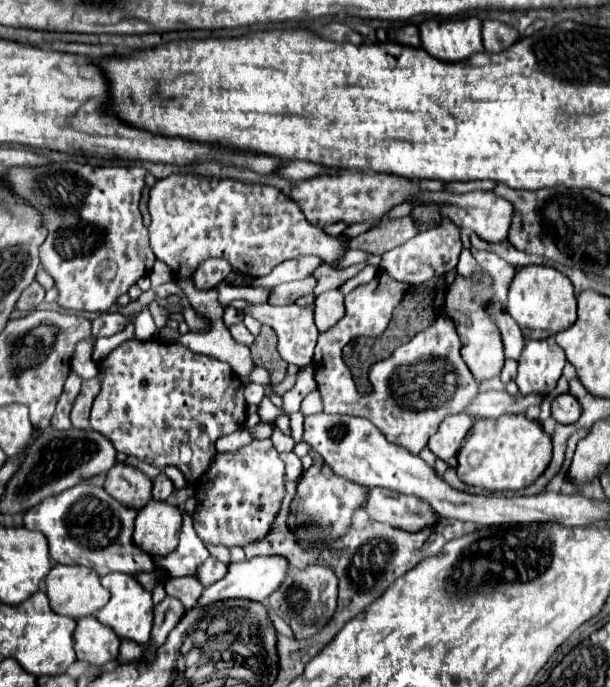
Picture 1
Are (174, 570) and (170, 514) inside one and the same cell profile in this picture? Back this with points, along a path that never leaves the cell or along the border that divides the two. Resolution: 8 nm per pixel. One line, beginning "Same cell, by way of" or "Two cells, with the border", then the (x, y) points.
Two cells, with the border (153, 558), (169, 555), (172, 551), (175, 551), (178, 548), (179, 538), (181, 535), (181, 528), (183, 527), (184, 511)

